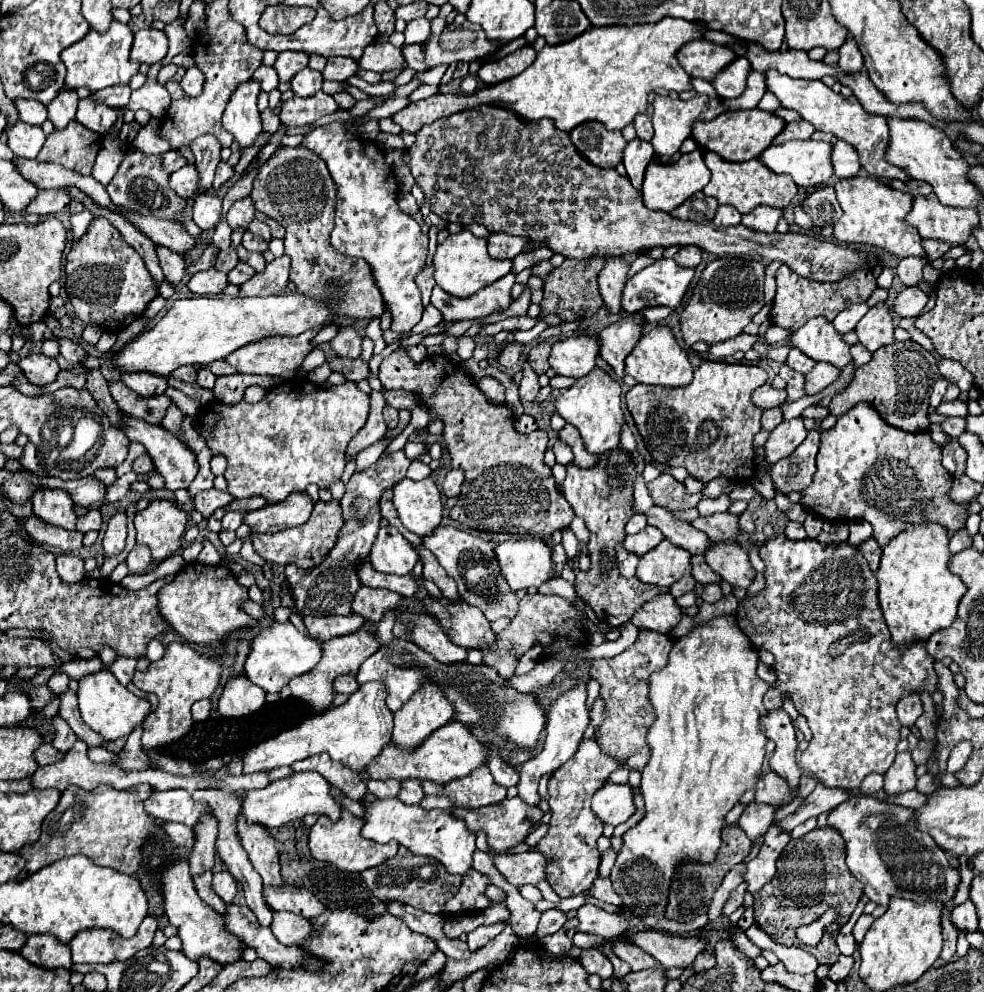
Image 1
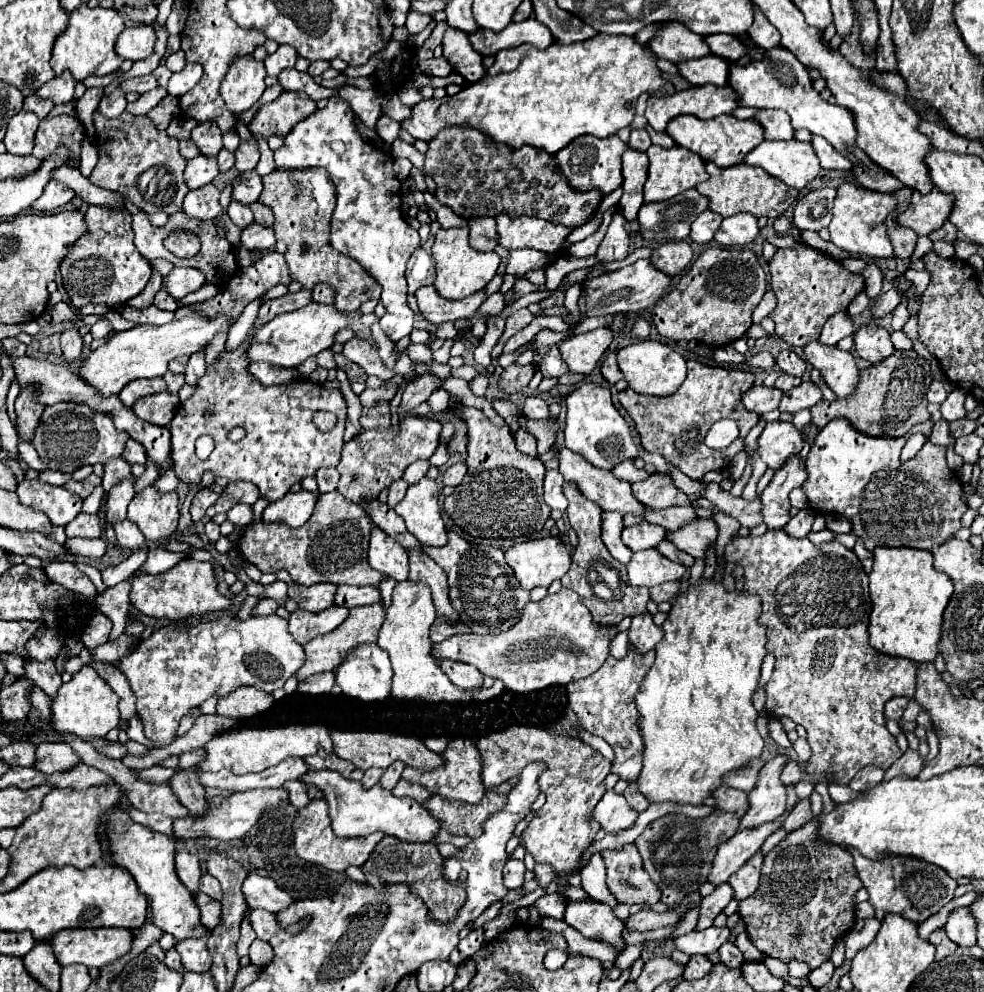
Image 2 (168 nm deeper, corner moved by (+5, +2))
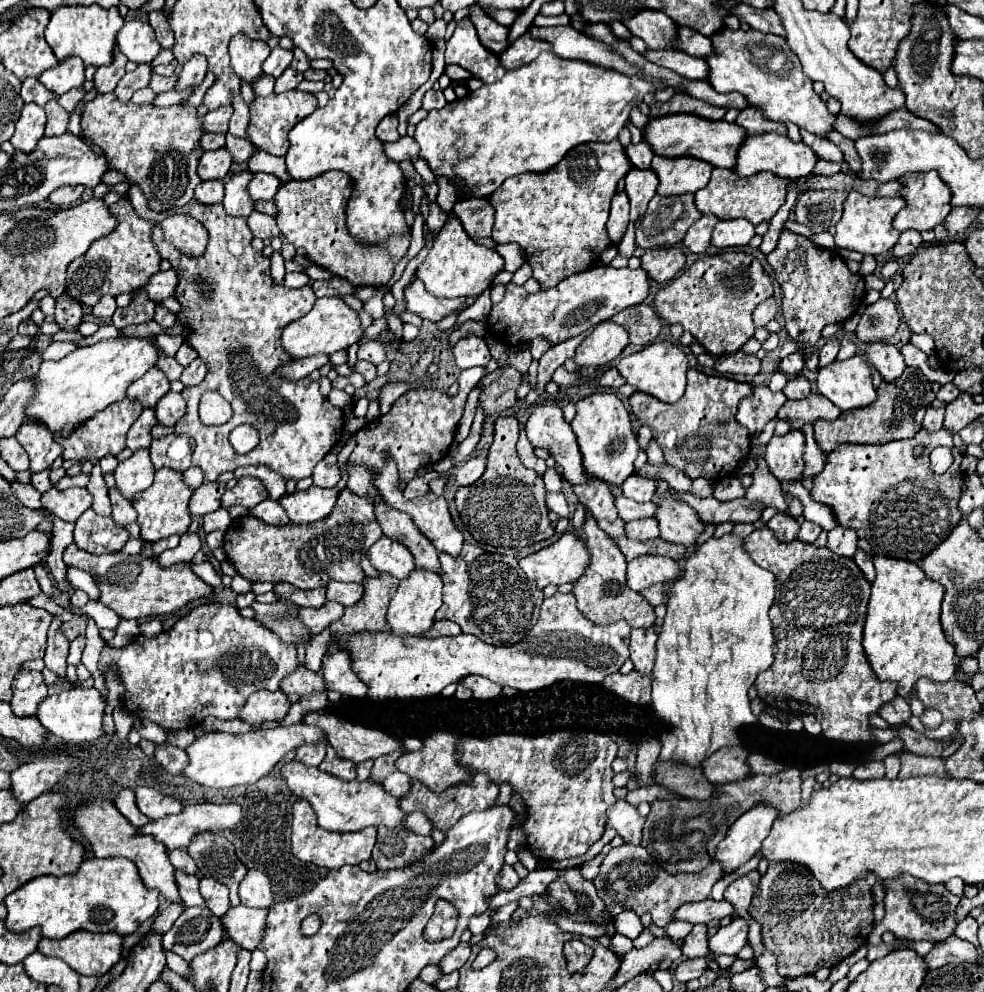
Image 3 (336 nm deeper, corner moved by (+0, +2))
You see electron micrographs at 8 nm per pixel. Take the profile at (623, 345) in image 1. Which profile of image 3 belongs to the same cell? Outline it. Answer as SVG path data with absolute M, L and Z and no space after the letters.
M615 367L607 369L599 381L601 387L611 387L611 389L619 389L621 385L625 385L625 379L619 375L619 371Z

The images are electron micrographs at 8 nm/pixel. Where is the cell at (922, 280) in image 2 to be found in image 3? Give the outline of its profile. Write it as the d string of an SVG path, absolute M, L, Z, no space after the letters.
M911 331L911 333L909 333L909 341L911 341L915 347L921 349L921 351L925 351L927 355L933 353L933 339L931 336L913 333L913 331Z

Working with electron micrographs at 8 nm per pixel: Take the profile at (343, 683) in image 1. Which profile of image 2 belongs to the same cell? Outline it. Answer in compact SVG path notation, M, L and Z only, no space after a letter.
M326 671L326 673L308 677L304 683L298 685L296 691L306 693L306 695L324 695L324 693L330 693L332 685L334 685L334 675L330 671Z

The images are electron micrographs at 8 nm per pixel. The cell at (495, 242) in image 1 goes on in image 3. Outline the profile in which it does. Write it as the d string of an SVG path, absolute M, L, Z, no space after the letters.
M463 199L453 207L455 215L461 219L465 231L471 239L487 239L491 237L495 223L495 209L489 199Z

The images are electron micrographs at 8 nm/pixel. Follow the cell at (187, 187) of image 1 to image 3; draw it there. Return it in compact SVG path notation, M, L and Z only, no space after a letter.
M223 149L217 151L207 151L201 155L199 159L199 167L197 167L197 175L201 181L215 181L215 179L223 179L229 173L231 167L231 153Z

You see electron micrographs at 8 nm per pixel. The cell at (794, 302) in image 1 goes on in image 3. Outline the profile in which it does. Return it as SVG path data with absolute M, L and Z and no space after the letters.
M781 231L779 243L773 253L767 255L769 265L775 271L775 279L783 289L783 319L785 331L795 343L817 345L821 329L829 323L843 323L857 313L863 303L865 283L861 275L853 275L847 263L837 251L815 247L807 237Z

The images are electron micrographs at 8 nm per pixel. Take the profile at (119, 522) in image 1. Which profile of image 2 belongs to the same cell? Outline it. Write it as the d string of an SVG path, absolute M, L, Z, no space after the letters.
M136 477L120 479L108 493L108 521L114 525L116 521L126 519L126 507L134 497Z

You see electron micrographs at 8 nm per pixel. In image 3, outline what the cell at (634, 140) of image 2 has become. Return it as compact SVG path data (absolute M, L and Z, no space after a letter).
M643 139L643 141L637 143L637 145L629 145L629 147L627 147L627 155L629 155L629 159L631 159L631 163L633 163L635 167L639 167L639 169L649 169L651 159L653 159L653 149L651 149L651 145Z

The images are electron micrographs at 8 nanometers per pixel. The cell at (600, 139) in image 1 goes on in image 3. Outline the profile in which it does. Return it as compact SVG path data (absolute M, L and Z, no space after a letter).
M613 139L611 143L583 143L573 147L551 171L543 175L515 175L509 177L495 195L491 195L491 205L495 207L495 243L517 243L533 269L533 277L543 285L543 289L555 287L565 277L589 269L599 261L599 255L605 247L611 245L605 223L609 217L611 199L617 193L617 183L631 169L631 161L625 153L625 147Z

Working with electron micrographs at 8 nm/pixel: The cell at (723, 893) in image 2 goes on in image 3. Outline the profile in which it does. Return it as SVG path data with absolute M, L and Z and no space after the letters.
M693 925L691 933L683 941L683 955L693 957L705 957L709 953L707 947L707 925Z

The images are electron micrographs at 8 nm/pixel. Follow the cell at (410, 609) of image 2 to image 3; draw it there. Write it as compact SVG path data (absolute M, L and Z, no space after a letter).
M415 569L407 579L399 581L399 589L391 599L387 611L387 623L391 625L391 633L399 637L423 637L435 621L435 613L441 607L441 589L443 581L433 571L419 571Z

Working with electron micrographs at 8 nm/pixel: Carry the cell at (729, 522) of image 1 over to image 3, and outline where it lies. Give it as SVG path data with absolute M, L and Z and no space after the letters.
M617 497L615 499L615 507L619 511L619 517L623 521L635 521L635 519L647 519L647 517L655 517L655 511L659 511L659 507L655 507L655 503L637 503L631 501L627 497Z

